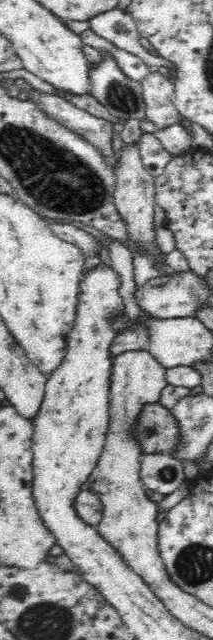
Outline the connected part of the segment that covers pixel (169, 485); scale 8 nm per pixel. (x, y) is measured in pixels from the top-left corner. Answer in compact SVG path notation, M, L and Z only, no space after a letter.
M142 452L139 473L146 489L162 493L163 496L183 487L187 481L183 462L166 452Z

